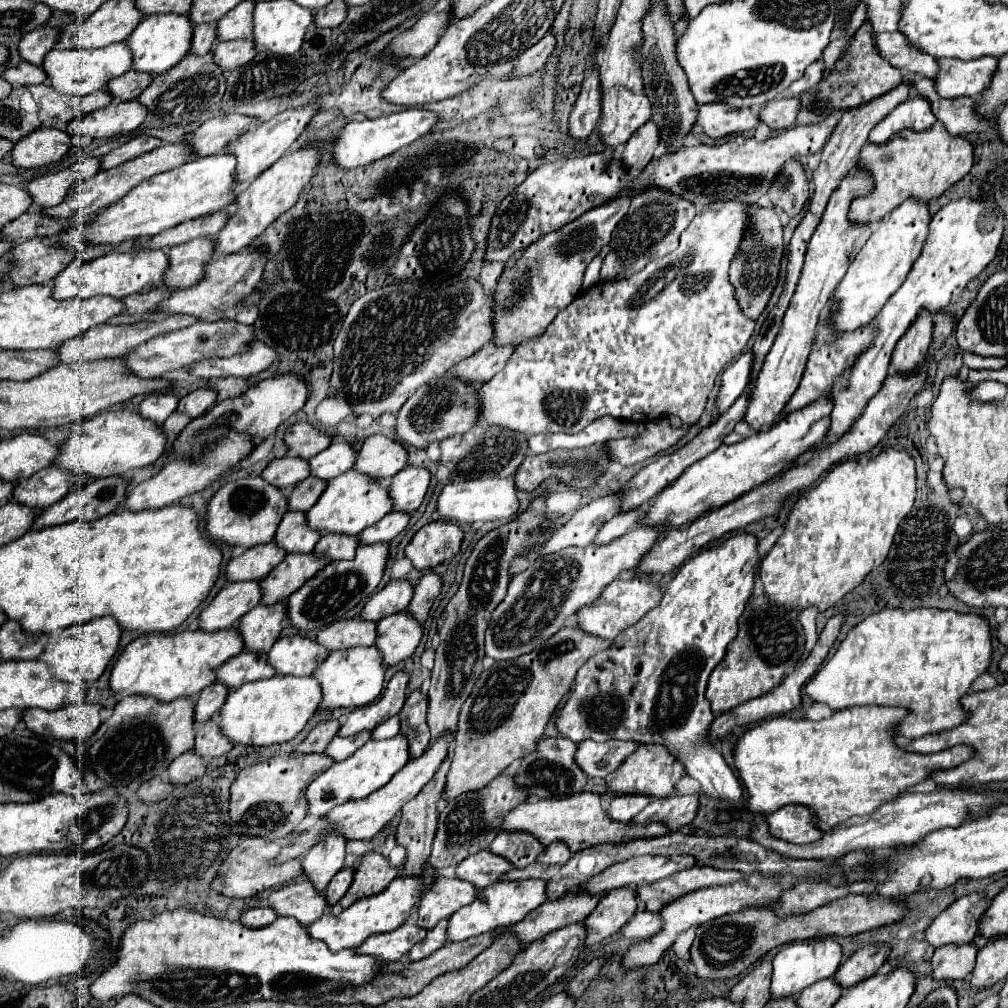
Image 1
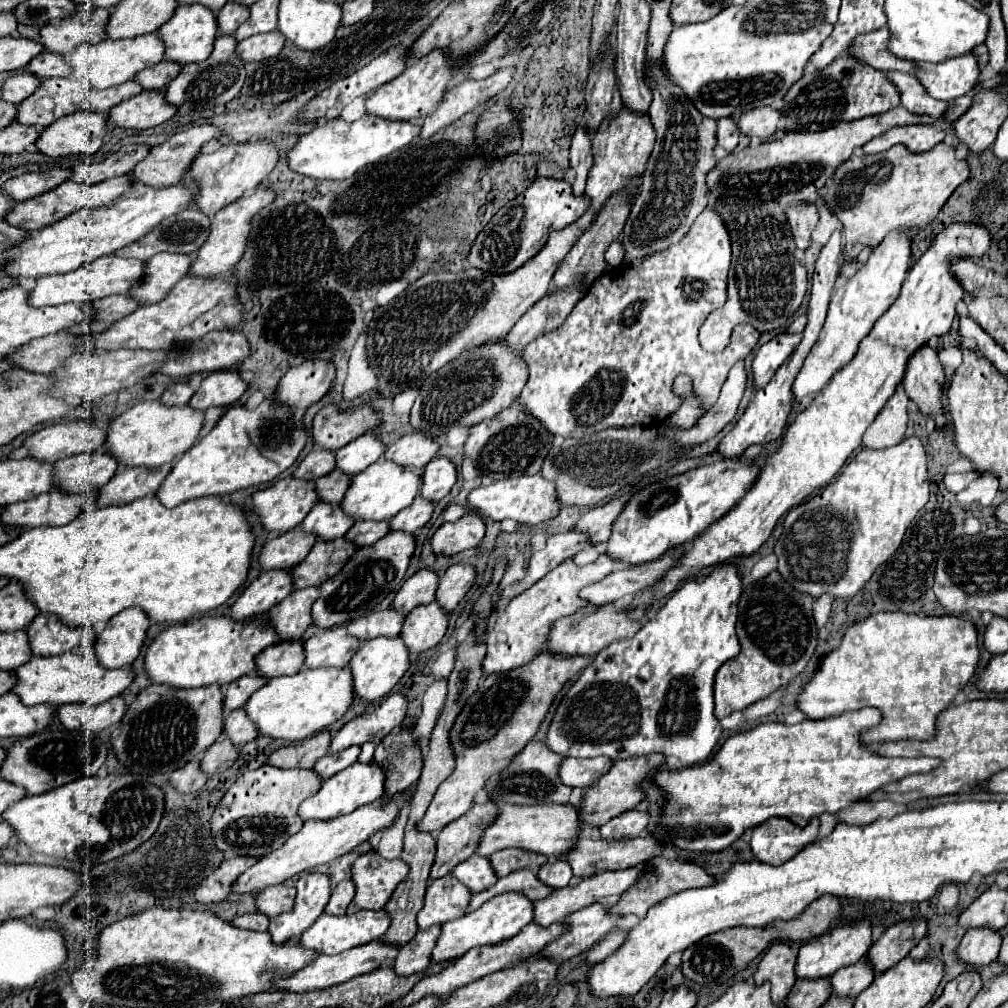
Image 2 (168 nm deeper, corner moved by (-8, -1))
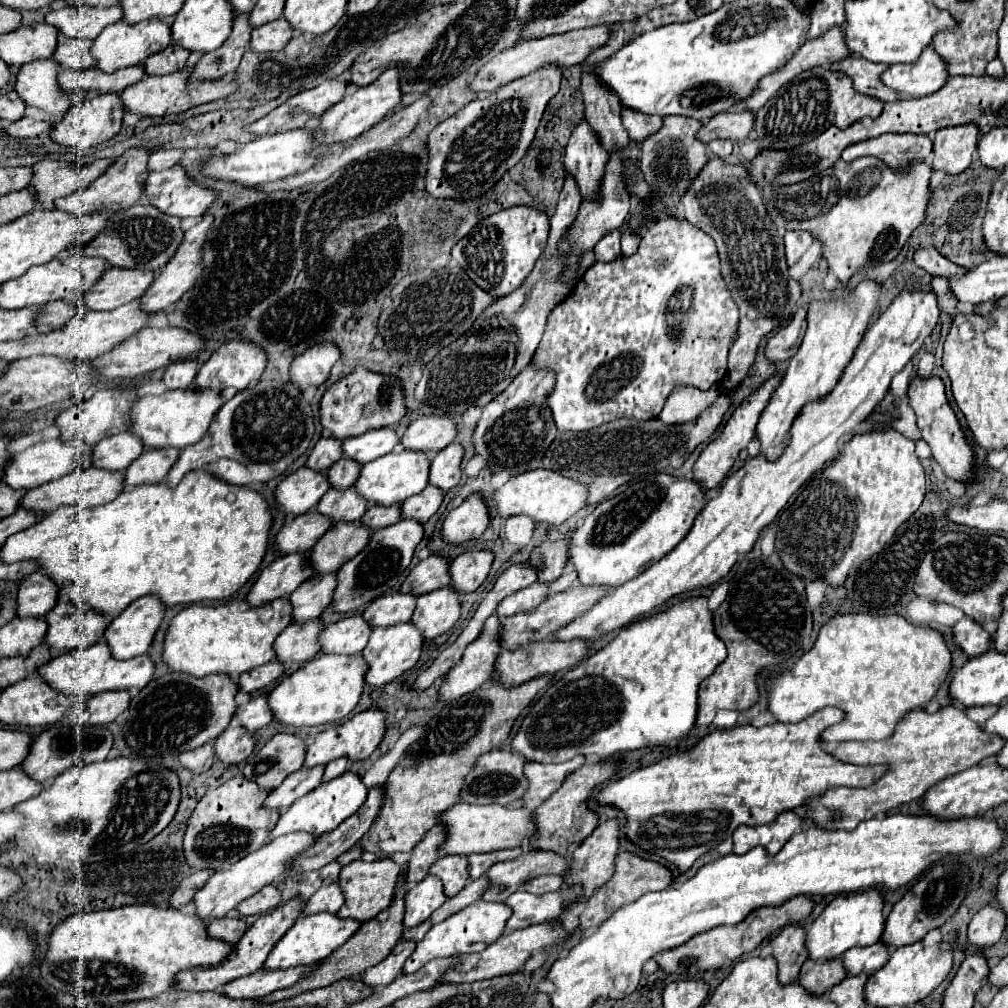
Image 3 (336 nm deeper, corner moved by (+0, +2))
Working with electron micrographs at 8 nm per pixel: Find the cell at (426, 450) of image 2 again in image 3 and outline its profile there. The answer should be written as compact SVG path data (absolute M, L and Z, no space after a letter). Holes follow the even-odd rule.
M425 415L415 419L407 433L401 439L405 449L417 449L433 455L435 451L445 449L457 439L457 425L451 417L445 415Z

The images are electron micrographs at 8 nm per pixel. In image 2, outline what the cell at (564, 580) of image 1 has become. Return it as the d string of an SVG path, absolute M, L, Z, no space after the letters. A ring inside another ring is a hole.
M601 554L593 564L587 566L577 566L573 558L567 558L557 568L547 572L537 584L517 594L497 614L495 626L487 634L487 656L483 660L483 670L489 674L509 672L513 668L529 664L535 656L539 656L547 644L553 624L565 616L571 616L579 608L589 606L589 602L579 596L579 590L597 580L603 580L609 572L613 572L615 564L617 560L613 560L609 554Z

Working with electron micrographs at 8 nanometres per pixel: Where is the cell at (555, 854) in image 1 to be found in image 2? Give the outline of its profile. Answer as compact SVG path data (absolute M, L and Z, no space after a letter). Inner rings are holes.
M555 858L555 860L549 860L545 862L539 872L537 872L537 878L553 888L565 888L571 878L573 878L573 870L569 868L569 862L567 860L561 860L561 858Z

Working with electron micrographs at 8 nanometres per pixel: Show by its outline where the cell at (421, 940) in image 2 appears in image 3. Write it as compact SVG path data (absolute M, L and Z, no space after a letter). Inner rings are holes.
M399 941L393 951L377 965L369 967L365 973L363 973L363 981L365 985L377 989L377 987L385 987L389 985L389 981L393 981L397 975L401 975L401 969L403 969L403 963L407 961L407 957L413 953L415 949L415 943L413 941Z

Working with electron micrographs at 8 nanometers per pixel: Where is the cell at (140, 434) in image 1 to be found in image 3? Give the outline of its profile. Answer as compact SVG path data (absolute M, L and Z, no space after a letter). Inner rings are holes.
M173 389L161 395L145 395L135 401L131 409L133 427L147 447L177 447L183 449L191 443L197 443L209 429L213 417L223 405L223 397L215 389Z

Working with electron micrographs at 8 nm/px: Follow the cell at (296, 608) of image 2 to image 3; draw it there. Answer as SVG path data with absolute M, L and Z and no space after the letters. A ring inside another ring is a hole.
M315 573L313 577L309 577L289 597L293 605L293 621L303 623L309 619L317 619L331 605L335 587L337 573Z

